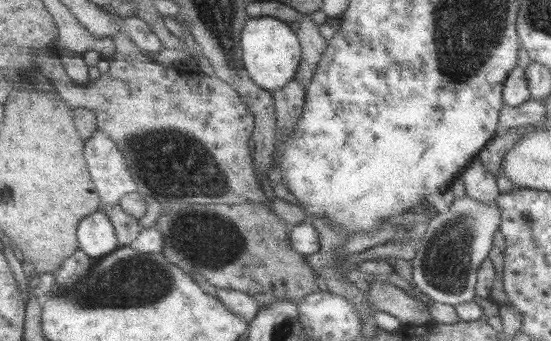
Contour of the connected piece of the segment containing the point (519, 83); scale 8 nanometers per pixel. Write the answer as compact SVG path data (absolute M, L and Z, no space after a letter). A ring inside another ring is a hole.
M521 48L516 52L516 66L507 74L501 90L501 101L506 106L515 107L530 99L524 69L531 63L527 52Z

